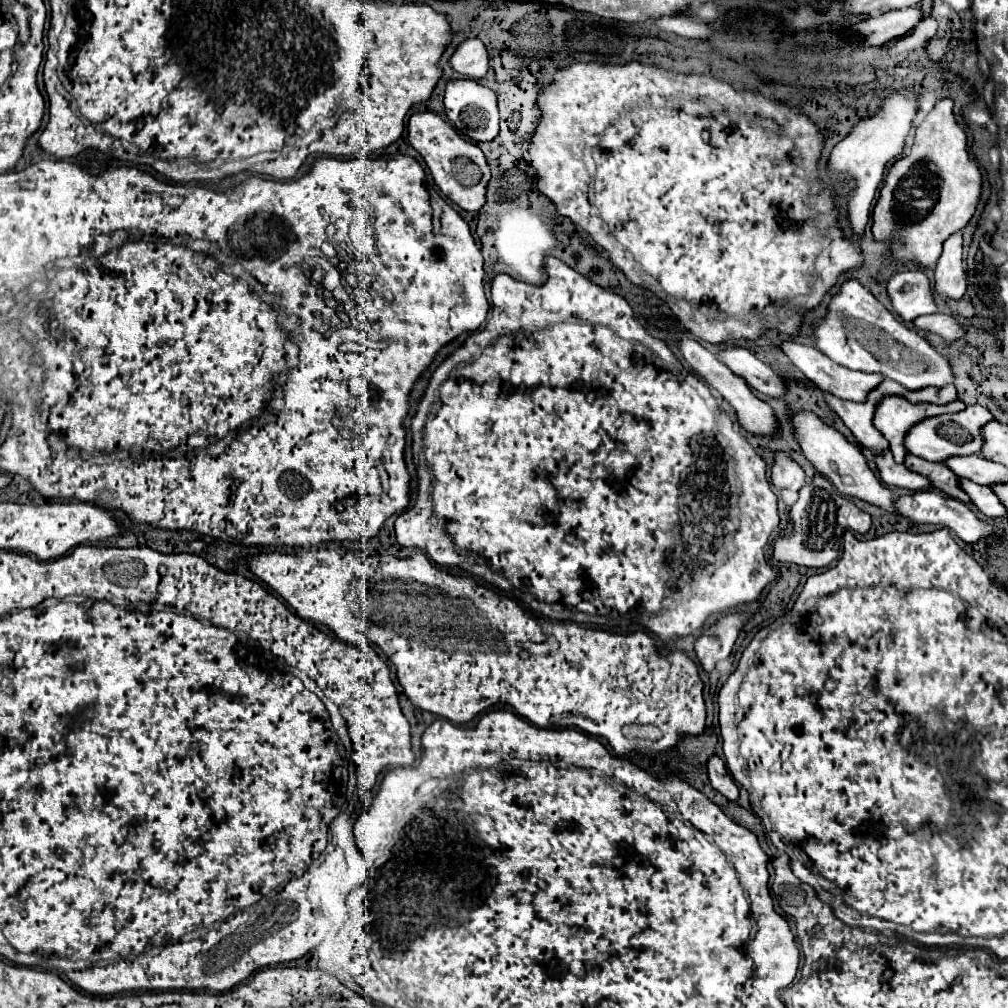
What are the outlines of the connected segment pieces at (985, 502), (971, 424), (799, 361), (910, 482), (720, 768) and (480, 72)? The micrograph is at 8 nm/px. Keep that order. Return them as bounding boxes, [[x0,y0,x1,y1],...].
[[961,479,1007,517],[905,405,993,463],[783,343,881,403],[875,451,929,491],[707,755,739,803],[451,39,489,79]]

